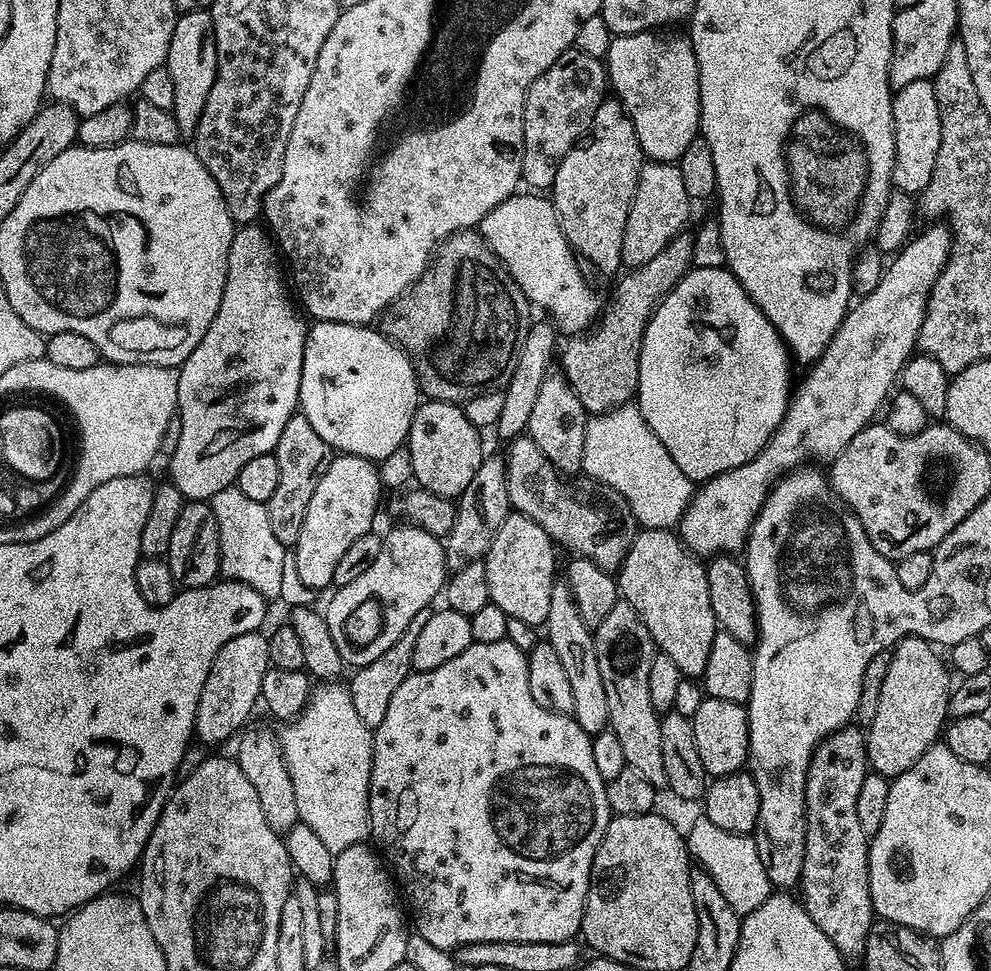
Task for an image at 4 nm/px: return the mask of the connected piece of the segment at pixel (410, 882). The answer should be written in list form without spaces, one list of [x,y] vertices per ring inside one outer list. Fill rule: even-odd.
[[[514,642],[473,643],[462,650],[458,658],[450,658],[450,662],[438,666],[438,670],[413,671],[411,676],[407,676],[402,686],[394,690],[394,698],[390,698],[386,718],[382,718],[372,733],[372,769],[368,791],[371,839],[376,839],[375,847],[382,853],[398,881],[415,935],[445,950],[478,942],[566,942],[580,932],[594,854],[602,842],[602,834],[606,834],[610,819],[606,781],[602,774],[598,774],[598,766],[594,766],[592,737],[582,730],[582,726],[578,726],[571,715],[542,710],[542,706],[534,702],[534,697],[530,695],[530,681],[526,678],[527,669],[527,655],[514,646]]]

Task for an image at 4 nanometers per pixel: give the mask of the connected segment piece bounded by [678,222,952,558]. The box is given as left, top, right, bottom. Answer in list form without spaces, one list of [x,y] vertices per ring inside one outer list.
[[[947,223],[929,224],[932,225],[925,232],[917,231],[908,243],[891,257],[878,286],[874,286],[870,294],[859,297],[849,307],[840,323],[840,329],[834,334],[820,359],[807,369],[808,377],[801,382],[800,389],[797,392],[795,389],[794,395],[789,399],[788,412],[766,442],[764,449],[750,462],[729,472],[723,472],[721,476],[713,476],[712,479],[703,481],[693,491],[692,500],[686,506],[678,525],[678,535],[692,555],[711,558],[739,553],[747,545],[752,523],[760,513],[760,507],[766,502],[768,492],[781,476],[803,468],[809,462],[831,465],[832,461],[838,458],[838,454],[842,454],[842,450],[850,446],[854,434],[858,434],[877,419],[876,411],[879,408],[881,411],[885,407],[893,391],[892,383],[897,383],[900,373],[904,371],[904,365],[917,351],[920,327],[928,309],[932,287],[934,282],[938,282],[938,274],[942,274],[952,249],[952,229]]]

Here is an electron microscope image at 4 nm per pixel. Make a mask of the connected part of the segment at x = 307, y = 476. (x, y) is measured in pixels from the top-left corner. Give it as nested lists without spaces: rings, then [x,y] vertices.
[[[297,414],[286,422],[286,426],[282,426],[274,455],[278,462],[278,487],[267,502],[270,527],[280,544],[295,546],[298,534],[302,534],[302,522],[306,518],[306,509],[310,507],[310,498],[314,498],[314,489],[318,482],[322,482],[322,474],[330,470],[334,450],[318,435],[318,430],[310,426],[303,414]]]

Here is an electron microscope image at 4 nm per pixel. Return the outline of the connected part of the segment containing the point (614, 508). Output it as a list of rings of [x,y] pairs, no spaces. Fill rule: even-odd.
[[[527,434],[512,440],[507,448],[508,456],[505,455],[503,461],[506,466],[506,490],[512,508],[538,522],[553,544],[561,549],[569,548],[572,554],[584,556],[602,566],[602,570],[619,573],[638,531],[628,503],[610,485],[590,476],[576,478],[580,480],[565,478]]]

